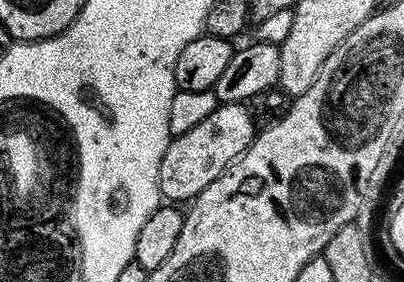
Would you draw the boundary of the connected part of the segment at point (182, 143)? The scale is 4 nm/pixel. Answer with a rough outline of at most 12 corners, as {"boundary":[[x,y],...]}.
{"boundary":[[245,103],[169,140],[159,189],[192,201],[253,143]]}

